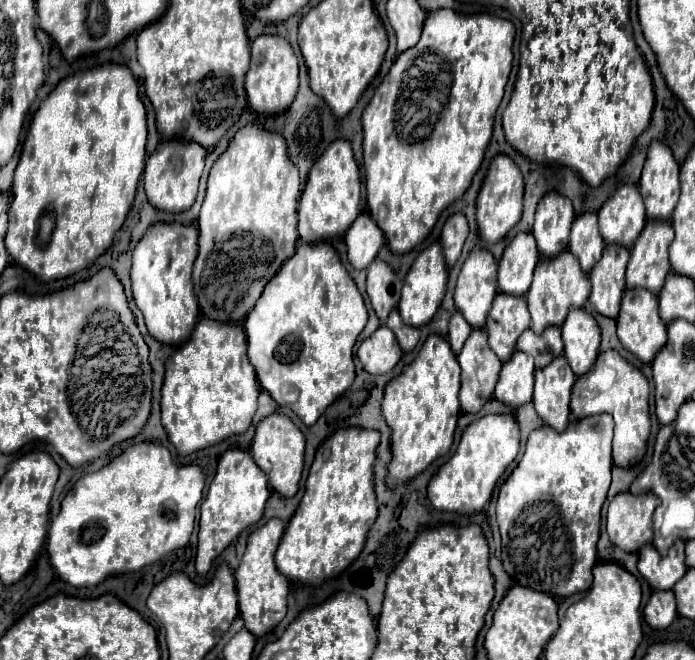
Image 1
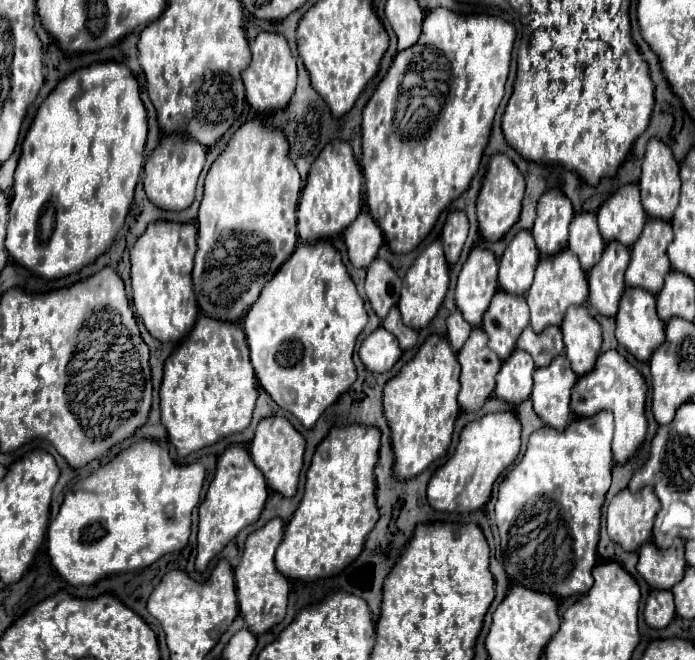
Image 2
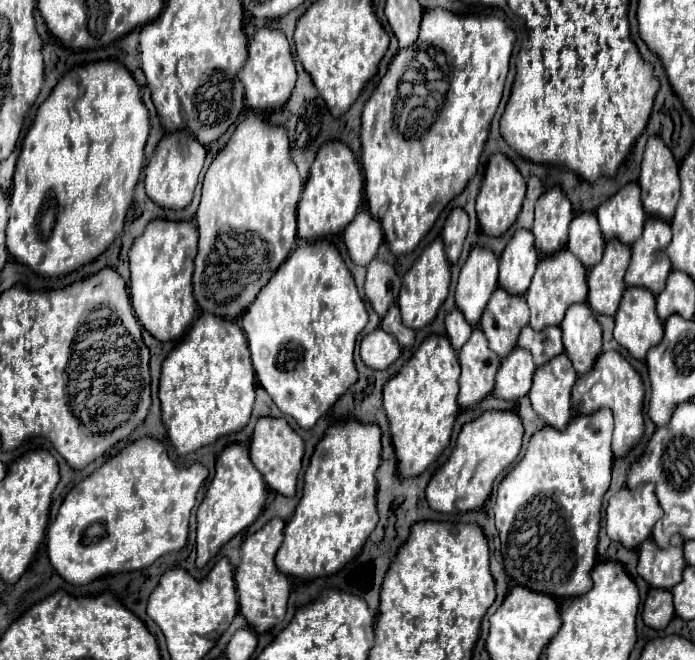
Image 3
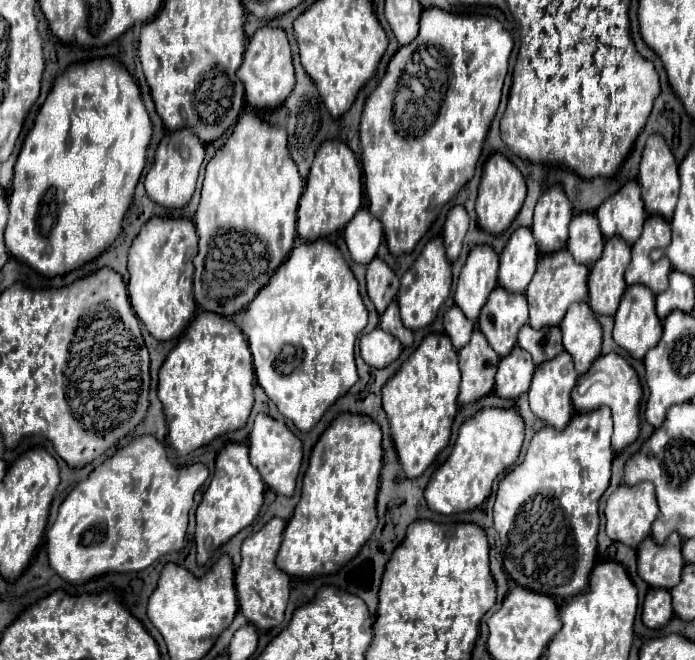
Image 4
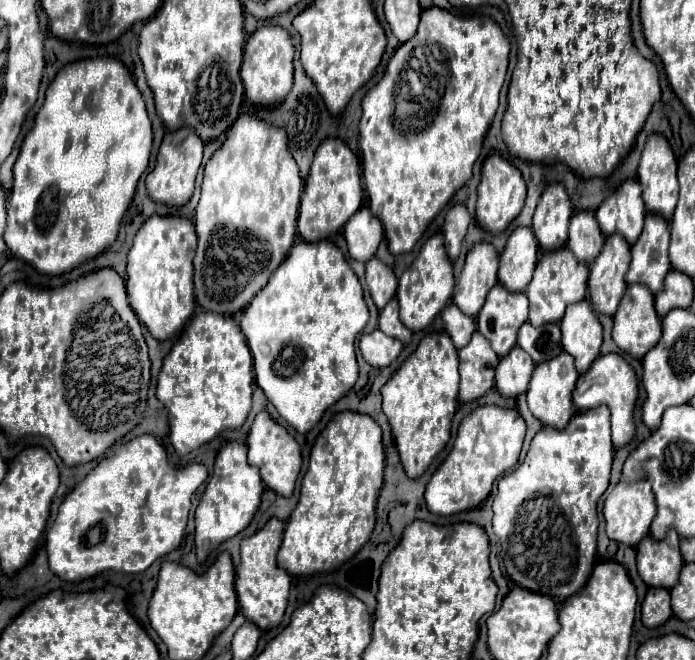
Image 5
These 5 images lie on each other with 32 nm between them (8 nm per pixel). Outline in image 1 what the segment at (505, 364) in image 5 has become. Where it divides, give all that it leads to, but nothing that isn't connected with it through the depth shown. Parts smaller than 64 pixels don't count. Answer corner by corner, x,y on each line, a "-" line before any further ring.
516,350
512,358
502,364
494,398
518,408
532,400
532,388
534,388
534,360
526,352

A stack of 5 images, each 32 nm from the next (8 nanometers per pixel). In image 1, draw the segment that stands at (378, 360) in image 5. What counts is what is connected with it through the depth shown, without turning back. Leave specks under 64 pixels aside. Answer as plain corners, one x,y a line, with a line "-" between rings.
380,326
370,338
366,338
358,348
358,358
364,364
364,370
370,374
390,372
402,356
398,340
392,330

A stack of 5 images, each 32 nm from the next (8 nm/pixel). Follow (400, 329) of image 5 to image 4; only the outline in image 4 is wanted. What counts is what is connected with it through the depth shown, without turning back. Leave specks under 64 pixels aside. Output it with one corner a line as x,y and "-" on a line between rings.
396,300
392,304
388,304
388,308
384,310
384,314
380,316
380,328
392,336
396,336
404,346
410,346
412,344
412,330
408,330
402,320
400,320
400,314
398,314
398,304

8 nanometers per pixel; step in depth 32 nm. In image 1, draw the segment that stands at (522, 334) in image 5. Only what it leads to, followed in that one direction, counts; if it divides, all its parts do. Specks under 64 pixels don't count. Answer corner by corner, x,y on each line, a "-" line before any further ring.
550,326
546,328
540,336
534,334
530,328
524,330
518,338
518,350
528,352
530,356
534,356
536,360
536,368
544,368
548,366
556,356
560,356
564,352
562,346
562,334
558,326

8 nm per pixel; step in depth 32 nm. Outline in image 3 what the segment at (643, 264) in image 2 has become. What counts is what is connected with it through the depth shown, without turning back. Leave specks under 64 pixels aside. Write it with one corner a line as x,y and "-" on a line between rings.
652,216
644,224
644,234
632,244
632,262
626,270
626,286
644,286
660,294
672,264
666,256
666,246
672,240
670,224

